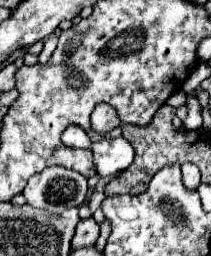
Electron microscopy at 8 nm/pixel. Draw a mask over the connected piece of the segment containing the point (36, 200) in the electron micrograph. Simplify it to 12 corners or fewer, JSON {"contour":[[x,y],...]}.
{"contour":[[61,166],[29,178],[33,208],[61,214],[85,202],[87,178]]}

